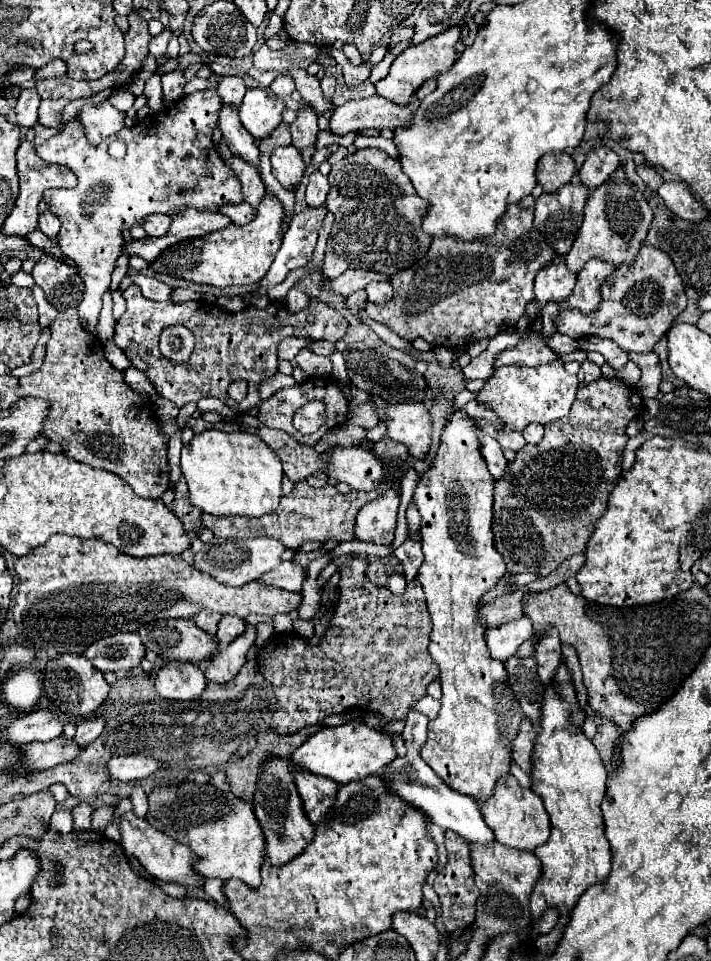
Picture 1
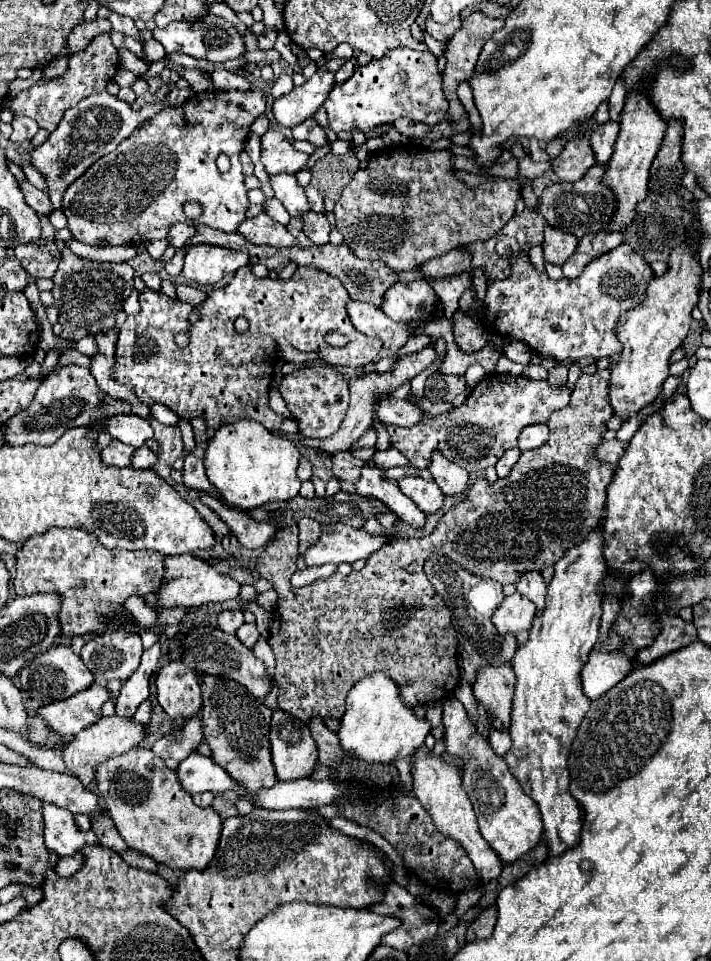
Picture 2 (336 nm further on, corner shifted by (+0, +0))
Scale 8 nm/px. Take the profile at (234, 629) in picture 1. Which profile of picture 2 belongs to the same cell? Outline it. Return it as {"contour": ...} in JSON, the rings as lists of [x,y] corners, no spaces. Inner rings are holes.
{"contour":[[[243,624],[243,626],[235,632],[235,636],[237,636],[247,648],[253,648],[253,644],[255,644],[257,638],[259,638],[259,632],[257,632],[255,624]]]}

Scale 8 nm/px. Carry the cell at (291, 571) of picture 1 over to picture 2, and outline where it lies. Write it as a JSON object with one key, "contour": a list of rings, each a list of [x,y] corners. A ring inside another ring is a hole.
{"contour":[[[181,554],[181,556],[167,556],[165,558],[165,578],[161,582],[159,594],[147,596],[145,602],[149,606],[161,606],[161,608],[173,608],[173,606],[199,606],[203,602],[225,602],[233,600],[239,594],[239,584],[221,574],[213,564],[207,560],[197,560],[195,554]]]}

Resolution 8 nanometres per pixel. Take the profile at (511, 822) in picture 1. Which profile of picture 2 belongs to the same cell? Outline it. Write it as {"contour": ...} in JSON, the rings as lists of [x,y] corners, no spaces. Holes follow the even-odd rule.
{"contour":[[[449,696],[443,700],[441,726],[443,726],[441,740],[445,742],[445,752],[455,754],[457,758],[463,760],[461,784],[465,794],[473,802],[481,836],[491,844],[491,848],[499,854],[503,862],[515,862],[519,856],[533,850],[541,840],[543,822],[537,804],[517,784],[517,780],[513,778],[505,764],[505,758],[497,756],[489,748],[487,738],[483,738],[477,732],[475,724],[469,720],[465,712],[465,706],[457,700],[457,696]]]}

